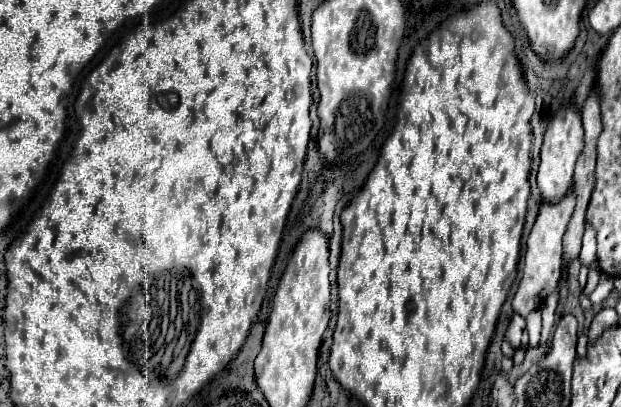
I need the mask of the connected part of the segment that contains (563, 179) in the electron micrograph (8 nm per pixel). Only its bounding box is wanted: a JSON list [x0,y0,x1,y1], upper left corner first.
[537,107,583,203]

